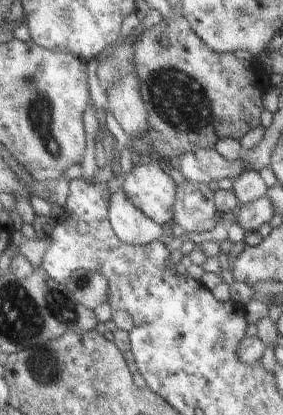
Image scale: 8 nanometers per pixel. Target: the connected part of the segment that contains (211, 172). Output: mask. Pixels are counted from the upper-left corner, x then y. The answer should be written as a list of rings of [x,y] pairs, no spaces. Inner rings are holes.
[[[196,149],[178,157],[178,171],[188,180],[208,184],[224,177],[235,180],[248,169],[244,169],[242,159],[228,161],[215,149]]]

